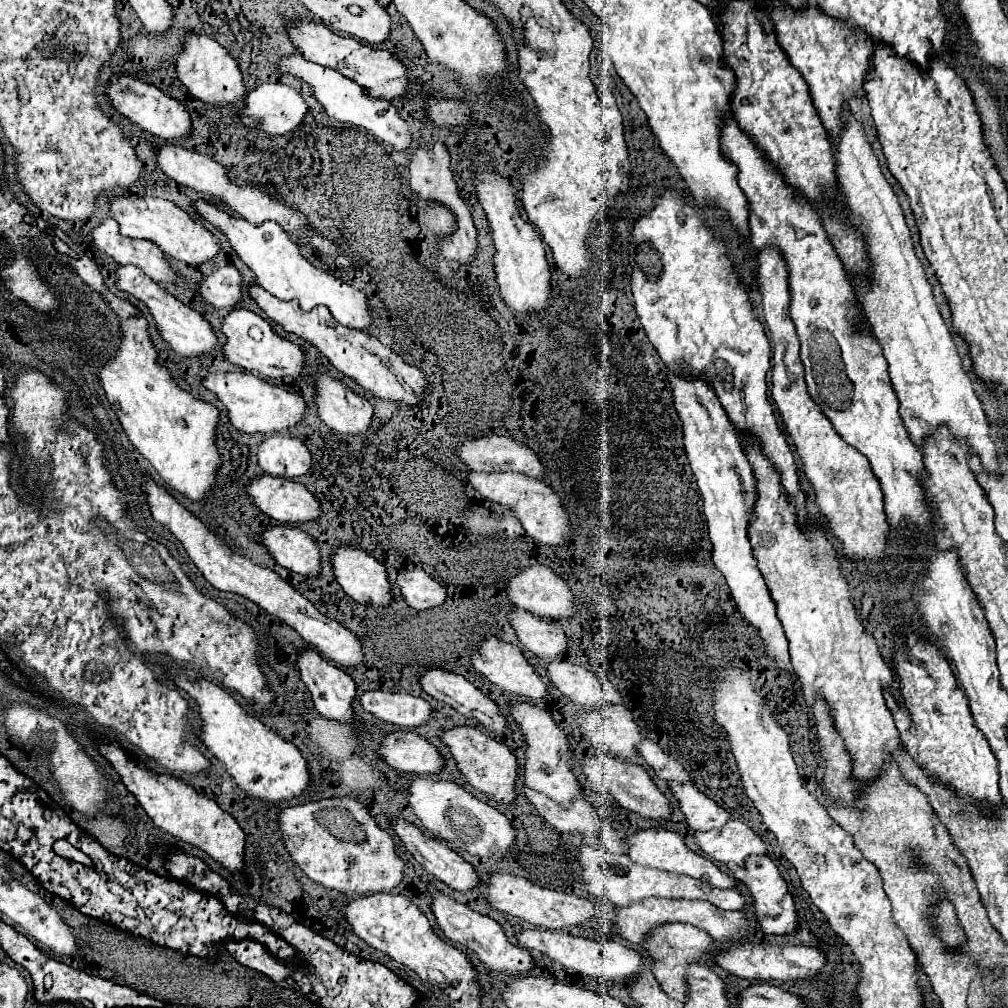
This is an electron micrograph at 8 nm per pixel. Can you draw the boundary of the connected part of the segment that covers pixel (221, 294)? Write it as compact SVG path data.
M225 265L205 277L199 291L201 297L215 307L235 307L241 303L241 273L235 265Z

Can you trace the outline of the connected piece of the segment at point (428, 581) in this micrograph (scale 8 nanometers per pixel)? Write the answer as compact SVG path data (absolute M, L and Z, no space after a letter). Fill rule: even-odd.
M423 569L401 573L397 577L397 585L401 587L405 601L417 611L437 607L447 597L447 589Z

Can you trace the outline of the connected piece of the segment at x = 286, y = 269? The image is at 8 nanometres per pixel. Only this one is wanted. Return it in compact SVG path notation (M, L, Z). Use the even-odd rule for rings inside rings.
M197 199L193 205L203 219L211 221L227 235L231 247L257 275L257 283L263 289L267 289L271 295L275 295L277 299L285 299L285 301L297 299L299 307L303 311L311 311L317 305L325 305L331 311L331 315L345 327L353 327L359 331L369 331L373 327L373 317L369 313L369 301L367 301L365 293L357 291L353 285L349 285L349 283L321 271L319 267L311 265L301 255L301 249L281 229L281 225L277 225L275 221L265 221L259 227L249 225L249 221L231 217L205 199Z

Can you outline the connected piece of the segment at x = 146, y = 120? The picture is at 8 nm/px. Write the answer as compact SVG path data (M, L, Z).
M115 77L111 85L107 87L107 95L111 99L111 105L119 109L125 117L129 117L133 123L143 127L145 131L165 139L165 141L179 141L179 139L189 139L193 133L193 123L191 123L191 113L185 103L165 95L159 87L143 83L133 77Z

